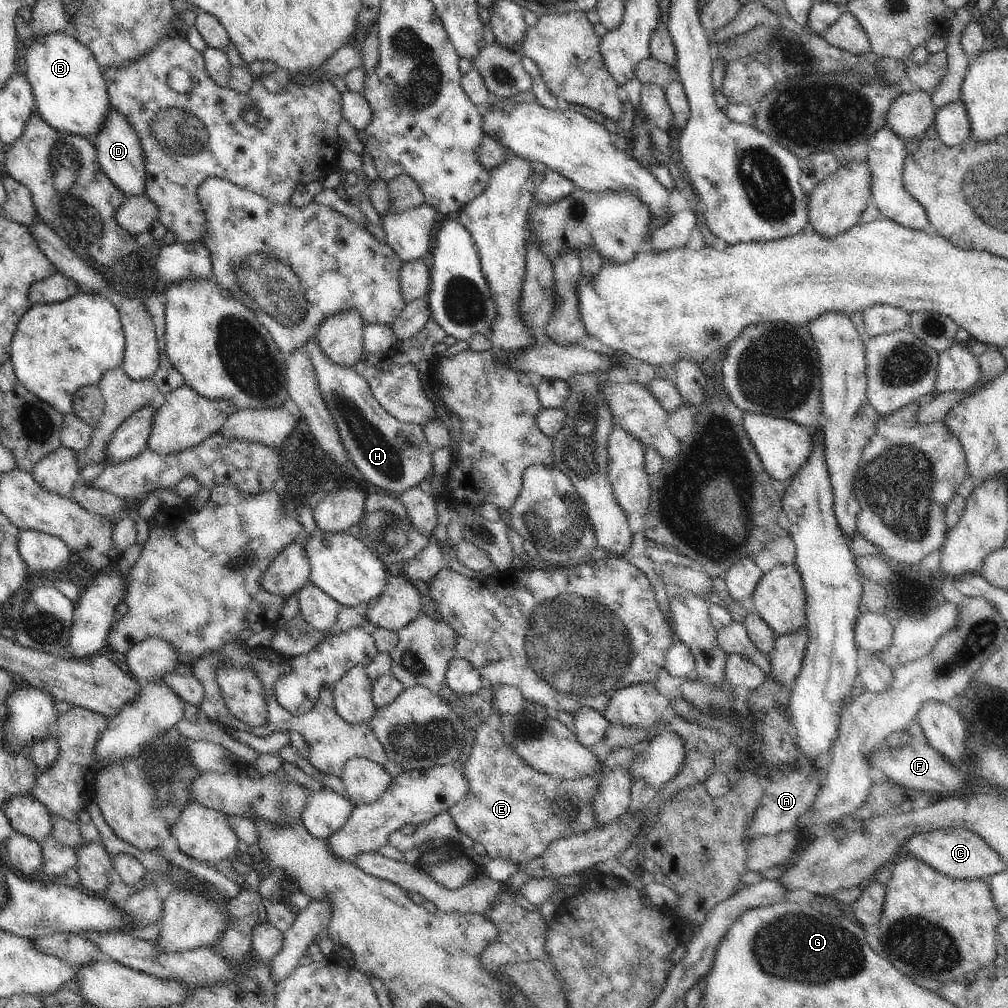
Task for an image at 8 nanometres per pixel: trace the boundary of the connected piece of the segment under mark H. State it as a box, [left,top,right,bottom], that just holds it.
[303,335,434,495]

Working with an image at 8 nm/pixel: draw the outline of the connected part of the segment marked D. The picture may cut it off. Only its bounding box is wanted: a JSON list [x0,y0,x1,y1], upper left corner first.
[94,107,145,198]

